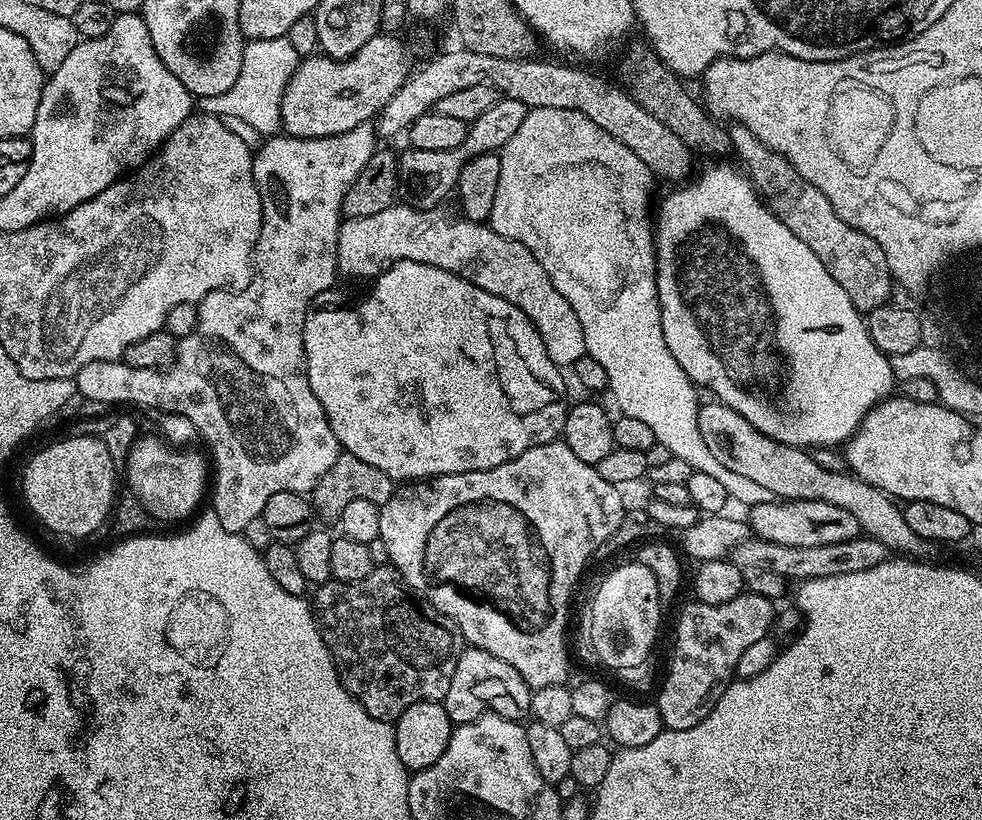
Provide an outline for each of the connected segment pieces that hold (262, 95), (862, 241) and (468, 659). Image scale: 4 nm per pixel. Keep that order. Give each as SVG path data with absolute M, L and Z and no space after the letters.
M287 36L248 40L242 54L242 70L238 70L238 82L234 82L230 90L217 96L199 97L199 111L209 116L227 118L229 121L241 120L246 127L253 128L260 138L277 135L282 128L280 103L284 87L290 82L296 65L301 59L302 57L295 52Z
M733 123L728 128L730 142L734 149L735 155L740 155L739 163L749 180L752 181L757 193L762 197L765 204L772 213L794 234L797 238L802 238L810 250L830 270L834 282L850 294L850 302L853 308L857 308L861 314L873 312L876 308L883 308L889 303L888 295L894 289L892 271L888 269L886 254L882 254L882 246L870 238L870 234L862 234L854 226L842 222L830 206L830 198L818 190L818 186L806 182L798 170L782 154L770 150L746 126Z
M468 646L460 653L458 666L454 666L454 678L450 678L450 690L446 690L442 703L453 725L468 724L487 712L507 720L523 721L532 711L532 694L533 689L510 662L502 662L502 658L494 658L494 654L486 650Z

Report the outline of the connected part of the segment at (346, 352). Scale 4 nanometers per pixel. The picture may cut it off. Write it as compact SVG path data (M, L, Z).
M399 260L384 269L371 284L372 289L361 304L356 304L353 308L335 308L332 304L325 308L313 307L306 314L304 323L304 365L308 368L310 390L314 390L314 398L322 402L322 410L343 451L354 458L362 458L362 462L370 462L370 466L378 466L378 470L382 470L382 474L386 474L394 482L415 482L429 476L490 470L494 466L502 466L502 462L518 458L518 454L526 454L526 450L534 446L549 444L563 433L570 407L569 401L564 401L565 373L557 368L550 354L546 354L544 339L528 321L526 314L518 310L518 306L506 302L506 298L486 294L486 290L438 266L409 260Z

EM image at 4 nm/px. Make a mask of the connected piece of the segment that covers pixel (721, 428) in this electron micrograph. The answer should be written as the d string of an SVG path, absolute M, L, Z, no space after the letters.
M704 402L700 405L698 430L702 430L706 450L710 450L710 454L714 454L718 462L730 466L730 470L735 470L737 474L758 482L758 486L770 490L773 498L821 500L830 502L830 506L847 510L857 520L863 535L872 536L895 553L916 558L921 555L919 552L926 548L925 540L918 538L918 534L910 530L903 507L893 497L879 492L874 486L862 482L847 471L831 473L830 470L822 470L822 467L814 462L811 451L772 440L766 434L754 430L754 426L750 426L750 422L742 418L742 414L730 410L730 406L719 402L711 403Z

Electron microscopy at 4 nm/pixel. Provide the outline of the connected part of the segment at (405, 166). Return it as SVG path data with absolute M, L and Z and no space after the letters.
M500 96L486 114L482 114L478 119L468 125L468 133L462 142L454 150L418 150L409 147L408 152L400 152L398 159L400 161L400 170L405 177L408 176L432 176L432 192L436 196L444 196L447 192L451 193L458 182L458 174L462 174L462 166L470 158L478 154L487 152L499 153L514 138L518 126L522 126L522 121L526 118L529 109L518 98L509 96Z

